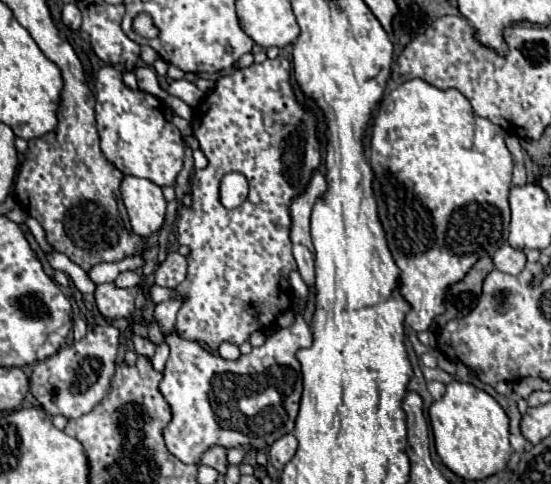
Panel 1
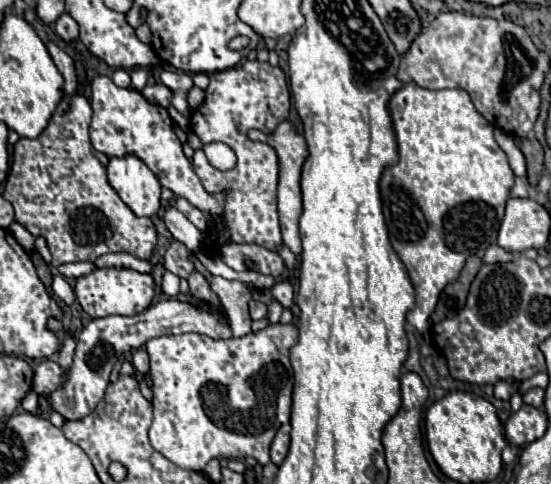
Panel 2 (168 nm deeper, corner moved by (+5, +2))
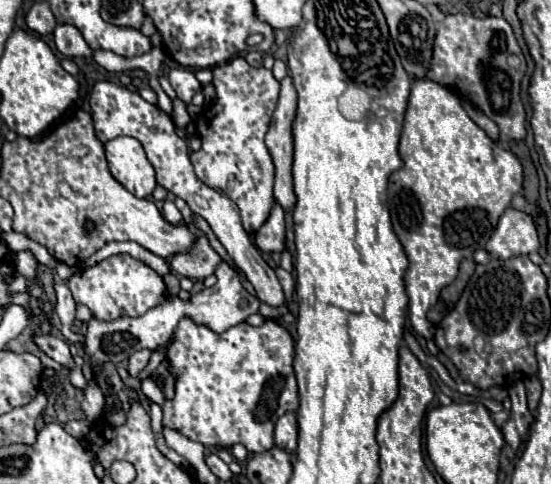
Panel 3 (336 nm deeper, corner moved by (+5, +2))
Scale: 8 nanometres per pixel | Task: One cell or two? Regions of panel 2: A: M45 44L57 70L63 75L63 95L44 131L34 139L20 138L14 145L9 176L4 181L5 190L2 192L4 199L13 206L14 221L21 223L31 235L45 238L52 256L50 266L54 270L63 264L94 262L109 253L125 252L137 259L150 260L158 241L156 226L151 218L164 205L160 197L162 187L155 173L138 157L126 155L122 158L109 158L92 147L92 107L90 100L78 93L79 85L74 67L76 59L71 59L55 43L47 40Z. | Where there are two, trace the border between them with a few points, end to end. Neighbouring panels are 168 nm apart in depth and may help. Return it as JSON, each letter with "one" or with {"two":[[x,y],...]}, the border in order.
{"A":{"two":[[110,158],[106,164],[108,184],[138,216],[150,218]]}}

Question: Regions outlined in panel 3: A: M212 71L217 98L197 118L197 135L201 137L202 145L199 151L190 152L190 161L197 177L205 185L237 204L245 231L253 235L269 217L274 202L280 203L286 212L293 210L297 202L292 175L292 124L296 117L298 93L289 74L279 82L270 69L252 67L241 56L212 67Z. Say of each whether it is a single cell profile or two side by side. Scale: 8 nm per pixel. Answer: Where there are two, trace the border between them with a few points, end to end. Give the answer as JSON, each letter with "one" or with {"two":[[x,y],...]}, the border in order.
{"A":{"two":[[280,82],[275,108],[263,137],[274,168],[272,189],[273,197],[276,201]]}}

